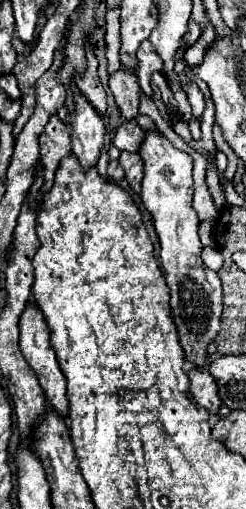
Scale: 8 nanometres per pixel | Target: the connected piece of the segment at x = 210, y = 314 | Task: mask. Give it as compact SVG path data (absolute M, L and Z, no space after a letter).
M158 129L144 131L144 141L140 143L140 157L144 159L144 181L142 181L142 203L154 217L154 227L160 239L160 261L166 271L166 283L170 287L170 307L172 307L172 319L178 329L180 345L184 349L184 371L188 369L202 369L206 365L206 345L214 341L216 333L220 331L220 315L222 315L222 283L217 272L206 267L200 259L202 243L198 239L198 225L200 219L192 207L192 157L180 149L176 149Z

